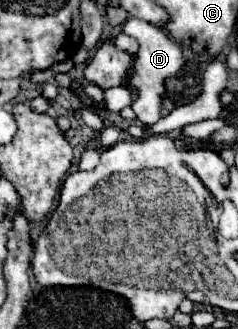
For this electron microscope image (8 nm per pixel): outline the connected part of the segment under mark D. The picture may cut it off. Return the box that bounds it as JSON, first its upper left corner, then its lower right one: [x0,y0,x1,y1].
[122,17,188,125]

